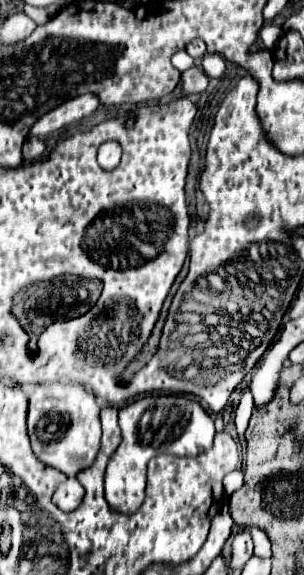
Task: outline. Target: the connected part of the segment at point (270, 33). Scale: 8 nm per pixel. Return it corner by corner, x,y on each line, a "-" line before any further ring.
264,24
264,26
259,32
263,44
271,52
275,49
279,39
284,35
284,31
282,29
273,29
273,28
274,28
273,25

